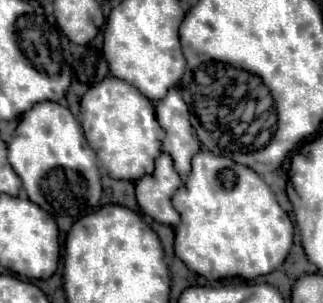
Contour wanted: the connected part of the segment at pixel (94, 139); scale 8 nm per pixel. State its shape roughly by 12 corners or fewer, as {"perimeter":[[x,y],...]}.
{"perimeter":[[114,76],[80,100],[88,144],[112,178],[152,174],[154,104]]}

